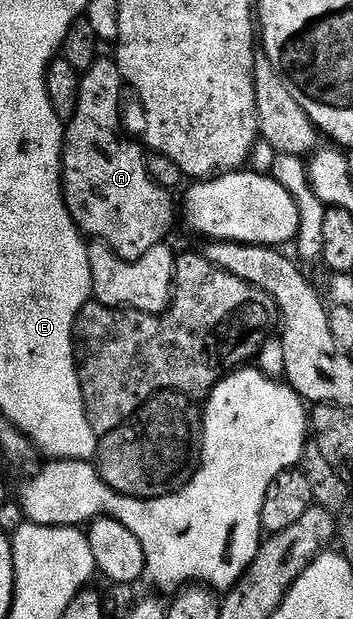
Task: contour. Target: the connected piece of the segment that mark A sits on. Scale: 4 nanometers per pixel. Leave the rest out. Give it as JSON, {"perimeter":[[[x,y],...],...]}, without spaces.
{"perimeter":[[[98,58],[87,71],[81,73],[79,106],[67,121],[65,146],[61,149],[61,194],[82,234],[107,244],[125,260],[138,260],[147,254],[147,250],[162,243],[166,239],[165,235],[172,230],[173,200],[169,197],[172,195],[156,184],[151,174],[147,174],[146,149],[121,133],[121,91],[126,91],[126,88],[116,59]]]}

